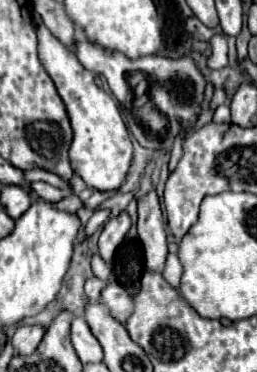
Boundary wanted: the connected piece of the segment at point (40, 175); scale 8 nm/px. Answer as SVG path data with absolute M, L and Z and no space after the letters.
M35 168L33 170L24 171L24 178L27 183L32 183L34 181L44 181L51 184L52 186L61 189L68 189L71 191L71 187L67 181L62 180L55 173L44 169Z

